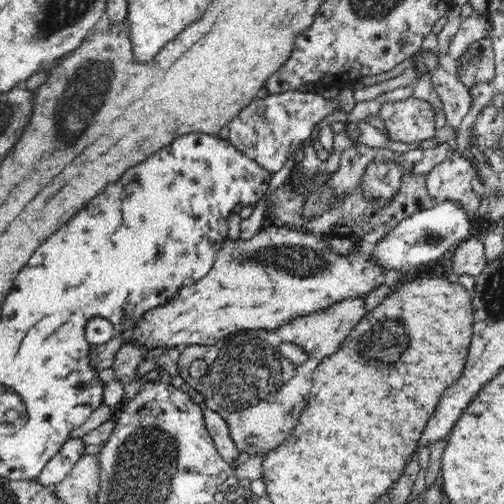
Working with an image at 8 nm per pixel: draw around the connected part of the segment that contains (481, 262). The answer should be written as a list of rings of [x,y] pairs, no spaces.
[[[479,231],[452,248],[452,253],[452,270],[458,276],[469,274],[474,278],[484,270],[487,264]]]

